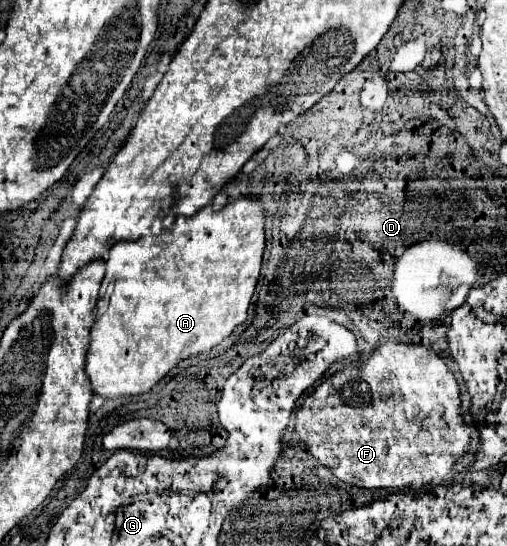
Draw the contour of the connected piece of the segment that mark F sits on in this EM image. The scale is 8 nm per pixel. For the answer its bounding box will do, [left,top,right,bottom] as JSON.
[295,339,471,491]

